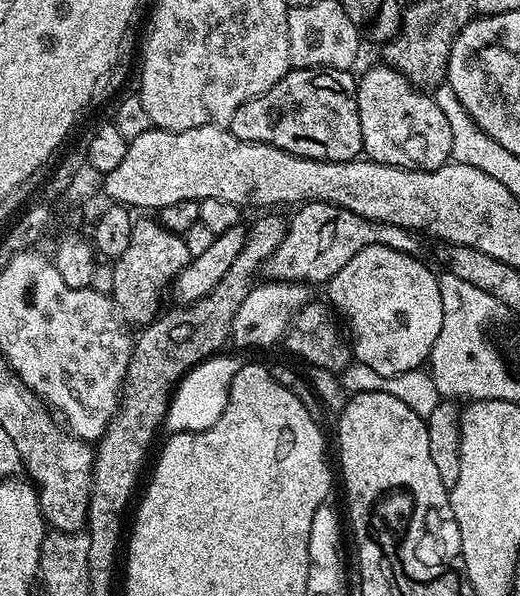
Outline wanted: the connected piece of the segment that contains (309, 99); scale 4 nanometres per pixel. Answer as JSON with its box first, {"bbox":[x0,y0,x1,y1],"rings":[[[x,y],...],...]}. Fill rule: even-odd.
{"bbox":[230,69,364,162],"rings":[[[289,69],[284,78],[278,80],[265,94],[243,102],[238,112],[234,112],[230,123],[232,135],[243,142],[265,142],[267,146],[276,146],[300,158],[312,158],[315,162],[355,162],[364,149],[356,103],[357,85],[352,70]]]}

